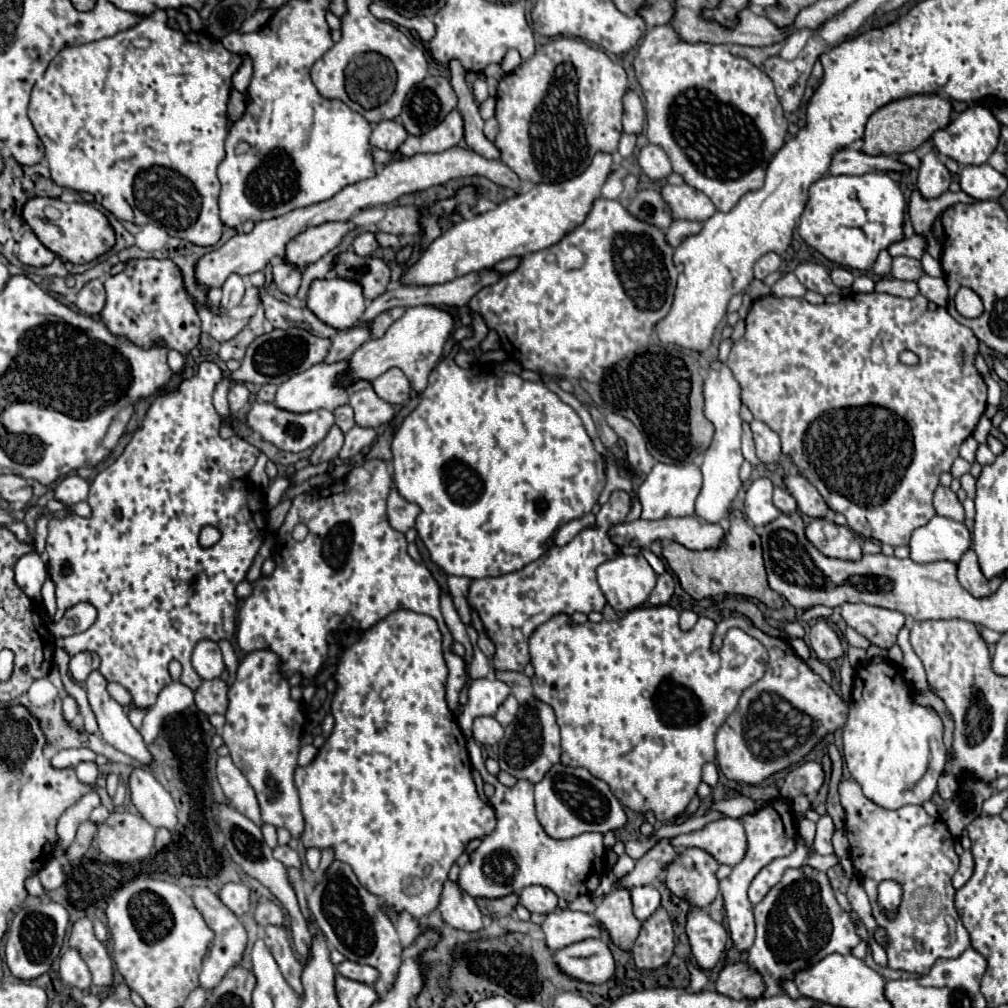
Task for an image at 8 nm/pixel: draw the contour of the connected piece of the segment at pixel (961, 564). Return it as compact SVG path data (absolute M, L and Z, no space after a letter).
M968 549L960 561L956 563L958 567L958 581L964 589L968 589L974 597L986 597L990 593L994 593L998 589L998 585L1002 583L1002 579L1006 577L1000 575L1000 577L994 577L994 579L986 579L984 573L980 571L980 563L978 563L978 557L974 553L974 549Z

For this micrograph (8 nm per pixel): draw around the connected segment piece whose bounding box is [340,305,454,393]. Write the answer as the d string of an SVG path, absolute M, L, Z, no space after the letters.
M418 305L406 309L406 313L390 325L390 329L378 337L366 341L352 357L350 357L350 367L348 373L340 377L342 383L352 383L358 379L376 379L378 375L386 373L392 367L398 367L406 373L410 379L410 385L416 393L422 393L426 389L426 377L438 363L444 343L452 335L454 329L454 315L448 309L434 307L434 305Z

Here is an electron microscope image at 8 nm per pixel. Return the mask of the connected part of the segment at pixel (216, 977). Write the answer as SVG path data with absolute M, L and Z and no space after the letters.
M190 887L190 897L192 897L196 909L200 911L200 915L204 917L206 925L214 931L214 939L208 945L208 953L206 953L208 957L204 957L204 965L202 965L202 973L200 973L200 985L204 989L212 989L222 981L222 977L226 975L226 971L230 967L240 963L244 947L246 947L246 931L244 931L240 919L208 887Z

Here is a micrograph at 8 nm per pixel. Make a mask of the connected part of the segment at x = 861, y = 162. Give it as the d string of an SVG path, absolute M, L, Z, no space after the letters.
M842 149L834 155L830 173L832 175L864 175L872 171L896 171L896 173L908 173L910 167L902 161L886 155L866 155L862 151L854 149Z

